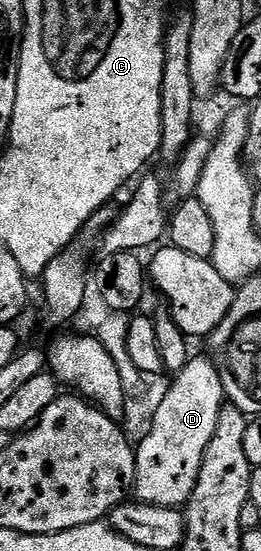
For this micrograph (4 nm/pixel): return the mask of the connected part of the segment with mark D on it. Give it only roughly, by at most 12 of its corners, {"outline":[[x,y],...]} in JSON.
{"outline":[[209,356],[172,375],[137,452],[135,498],[181,508],[227,395]]}

